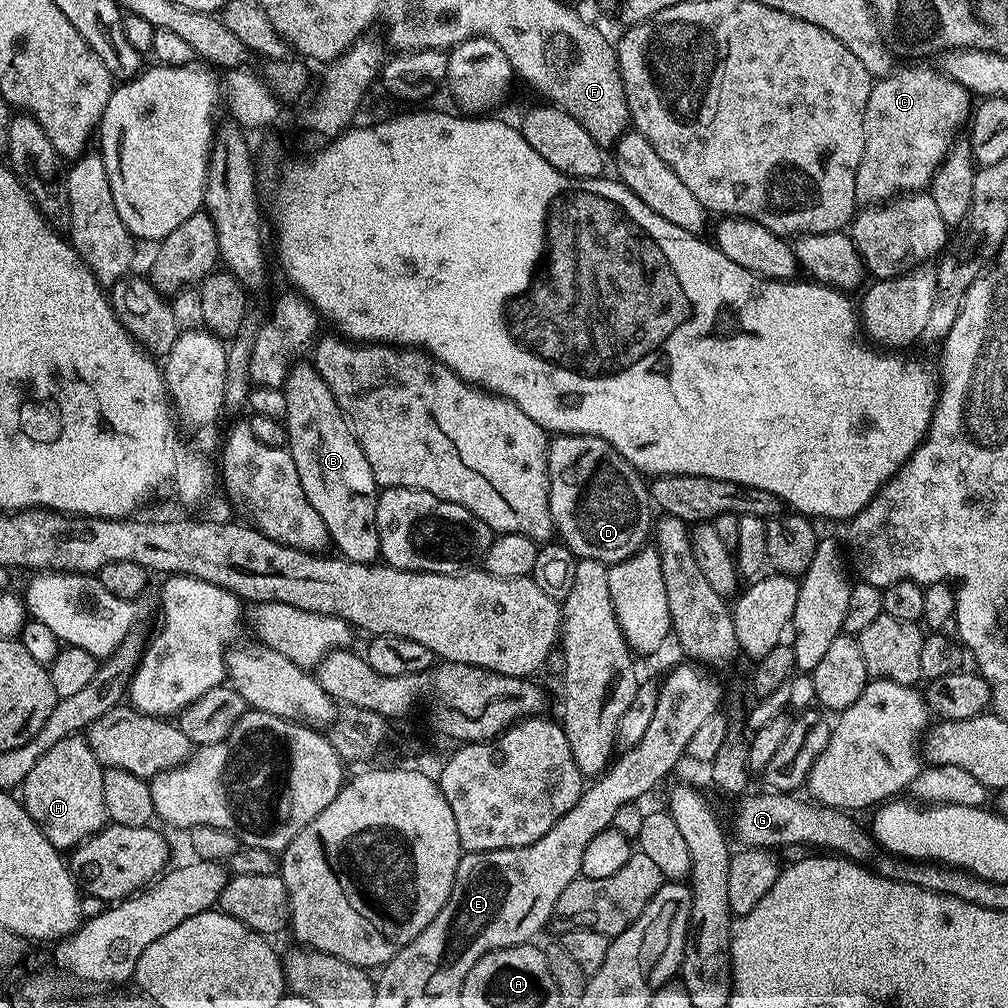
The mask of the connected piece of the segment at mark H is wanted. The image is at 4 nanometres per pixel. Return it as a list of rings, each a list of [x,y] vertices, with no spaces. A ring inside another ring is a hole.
[[[80,734],[54,742],[54,746],[38,758],[34,770],[24,779],[22,803],[55,848],[71,850],[104,827],[108,815],[102,798],[103,777],[104,768],[98,758],[94,758],[87,739]]]

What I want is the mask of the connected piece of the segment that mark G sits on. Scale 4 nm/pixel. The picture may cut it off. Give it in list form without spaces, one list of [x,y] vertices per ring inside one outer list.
[[[764,790],[761,796],[745,795],[732,816],[732,828],[749,848],[777,850],[783,844],[809,844],[812,850],[827,850],[832,854],[857,862],[872,862],[878,845],[867,827],[860,828],[847,811],[826,808],[823,804],[799,800],[799,795]]]

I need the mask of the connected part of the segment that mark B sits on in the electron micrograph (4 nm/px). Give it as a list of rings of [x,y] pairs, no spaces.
[[[293,363],[284,380],[286,394],[286,414],[284,427],[288,429],[288,453],[294,458],[294,466],[298,466],[298,478],[302,482],[302,490],[318,510],[322,522],[326,522],[329,541],[336,544],[335,551],[345,560],[353,560],[359,564],[371,564],[380,556],[378,542],[378,522],[376,521],[376,497],[378,485],[370,470],[370,462],[366,462],[366,454],[362,454],[362,446],[352,433],[352,425],[344,411],[338,406],[334,394],[330,394],[330,386],[318,374],[315,363]]]

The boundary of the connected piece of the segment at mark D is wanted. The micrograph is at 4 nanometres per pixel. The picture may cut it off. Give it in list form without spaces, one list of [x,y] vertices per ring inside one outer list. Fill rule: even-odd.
[[[556,434],[551,437],[548,446],[548,501],[555,535],[572,551],[573,556],[581,560],[597,560],[609,566],[622,562],[645,547],[647,540],[644,539],[647,536],[649,539],[650,529],[654,524],[654,515],[652,516],[654,508],[650,503],[650,488],[645,477],[637,472],[634,466],[630,466],[630,462],[626,462],[626,458],[622,458],[622,454],[618,454],[618,450],[614,450],[614,446],[610,446],[610,442],[590,434],[570,434],[569,436]]]

